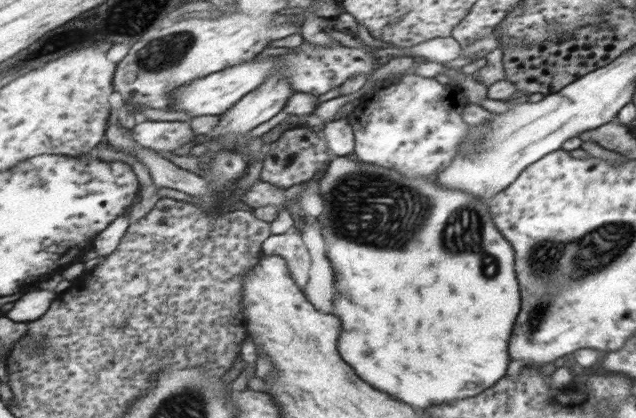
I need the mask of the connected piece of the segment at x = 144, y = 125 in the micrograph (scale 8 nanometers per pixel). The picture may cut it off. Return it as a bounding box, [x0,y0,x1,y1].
[131,121,198,152]

